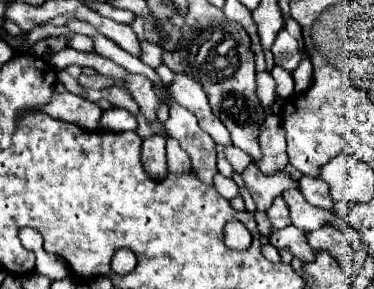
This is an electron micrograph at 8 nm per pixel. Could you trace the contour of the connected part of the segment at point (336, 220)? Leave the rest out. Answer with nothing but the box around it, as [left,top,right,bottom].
[282,188,352,242]

